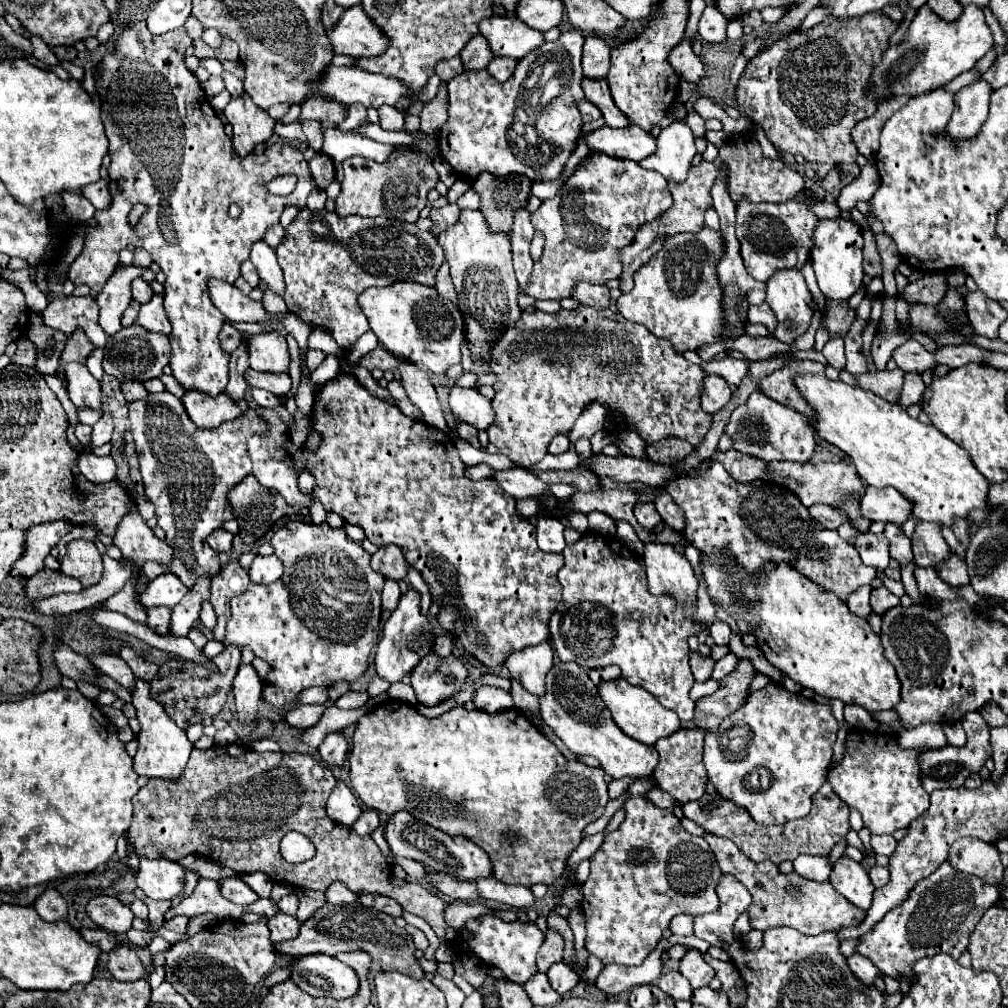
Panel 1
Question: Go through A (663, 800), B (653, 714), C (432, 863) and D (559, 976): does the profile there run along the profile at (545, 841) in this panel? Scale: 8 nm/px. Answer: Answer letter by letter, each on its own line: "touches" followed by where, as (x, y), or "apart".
A: apart
B: apart
C: touches (448, 833)
D: apart

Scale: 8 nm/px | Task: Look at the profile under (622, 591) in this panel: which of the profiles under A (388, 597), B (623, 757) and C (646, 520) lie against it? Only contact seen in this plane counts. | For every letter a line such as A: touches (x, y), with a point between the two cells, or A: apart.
A: apart
B: touches (576, 663)
C: apart

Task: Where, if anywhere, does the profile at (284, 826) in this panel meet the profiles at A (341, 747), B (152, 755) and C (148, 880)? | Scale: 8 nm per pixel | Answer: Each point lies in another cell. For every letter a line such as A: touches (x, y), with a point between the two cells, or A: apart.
A: touches (320, 760)
B: touches (181, 771)
C: touches (158, 858)

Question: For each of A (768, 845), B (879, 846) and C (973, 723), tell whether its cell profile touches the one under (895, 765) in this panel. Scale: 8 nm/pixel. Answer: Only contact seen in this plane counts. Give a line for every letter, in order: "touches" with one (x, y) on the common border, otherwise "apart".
A: touches (837, 795)
B: touches (881, 834)
C: touches (922, 772)

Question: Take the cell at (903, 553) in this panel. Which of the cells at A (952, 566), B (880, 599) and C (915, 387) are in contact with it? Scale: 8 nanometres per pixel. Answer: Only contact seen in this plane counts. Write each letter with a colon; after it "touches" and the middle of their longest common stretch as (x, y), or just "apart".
A: apart
B: apart
C: apart

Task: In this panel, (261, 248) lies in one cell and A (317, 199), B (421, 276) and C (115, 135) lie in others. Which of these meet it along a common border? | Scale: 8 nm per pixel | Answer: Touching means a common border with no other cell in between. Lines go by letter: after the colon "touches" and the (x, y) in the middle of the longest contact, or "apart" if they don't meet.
A: apart
B: touches (282, 272)
C: touches (251, 246)

